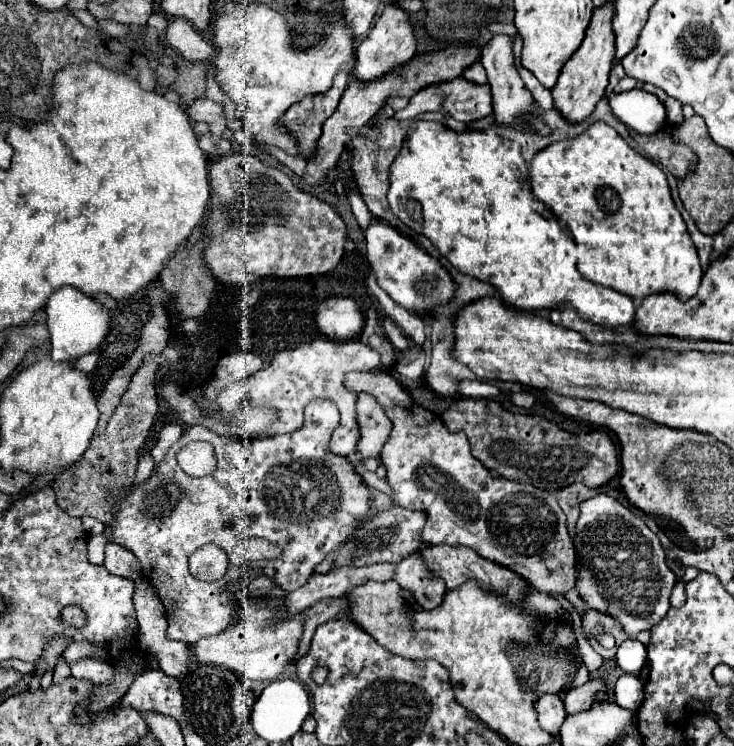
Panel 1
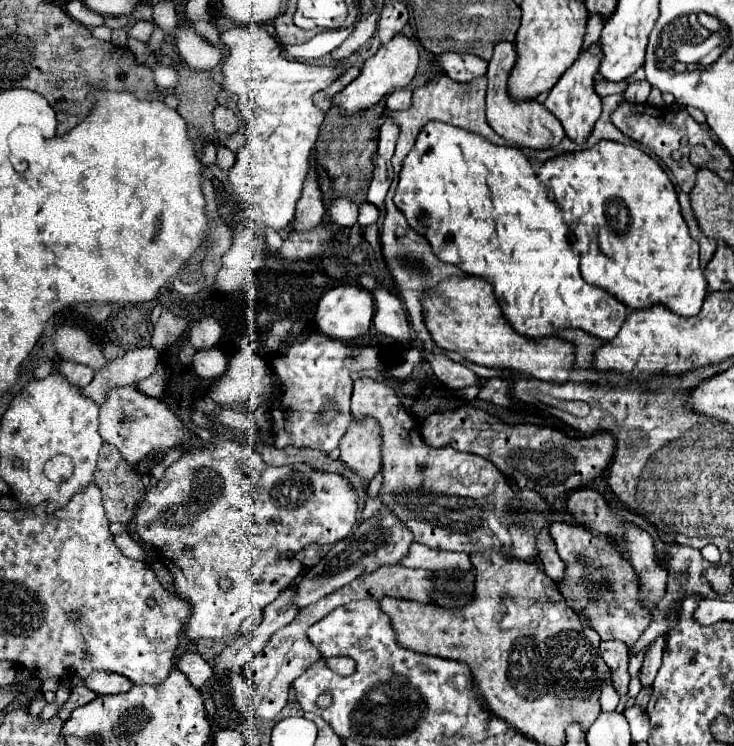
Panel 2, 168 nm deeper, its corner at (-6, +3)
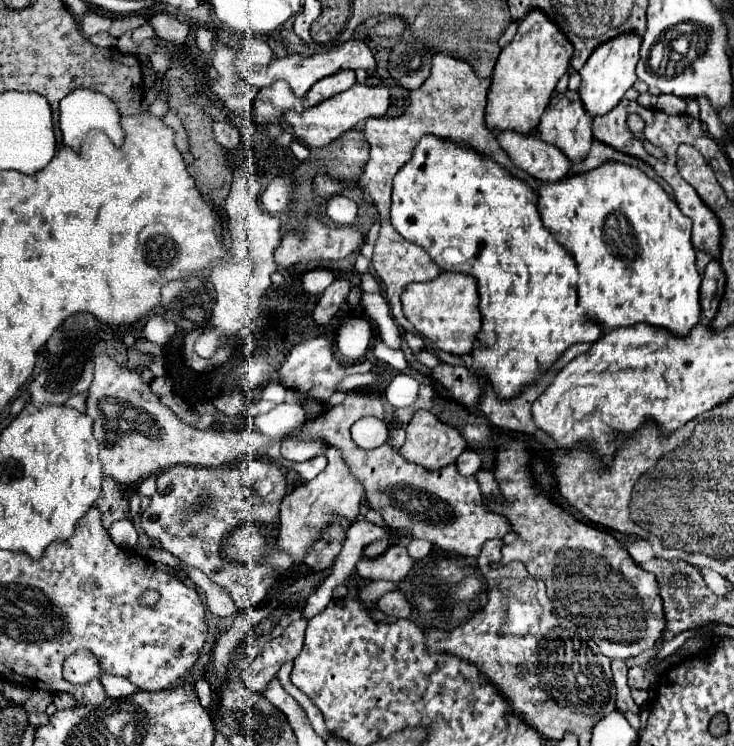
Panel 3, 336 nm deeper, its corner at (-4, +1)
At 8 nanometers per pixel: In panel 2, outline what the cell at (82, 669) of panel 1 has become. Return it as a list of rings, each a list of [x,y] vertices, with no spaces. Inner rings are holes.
[[[94,671],[86,679],[86,687],[90,687],[92,691],[96,691],[98,695],[116,695],[116,693],[128,691],[130,689],[130,681],[124,679],[122,675],[116,675],[116,673]]]

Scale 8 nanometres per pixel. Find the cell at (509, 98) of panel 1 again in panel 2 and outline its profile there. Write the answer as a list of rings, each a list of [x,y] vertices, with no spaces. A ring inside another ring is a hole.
[[[500,41],[494,47],[494,57],[488,63],[488,91],[486,91],[486,121],[488,125],[506,141],[518,143],[528,149],[552,149],[564,139],[564,129],[560,127],[560,121],[554,119],[554,115],[542,107],[538,101],[512,101],[508,97],[508,71],[514,67],[516,61],[516,51],[514,43],[510,41]]]

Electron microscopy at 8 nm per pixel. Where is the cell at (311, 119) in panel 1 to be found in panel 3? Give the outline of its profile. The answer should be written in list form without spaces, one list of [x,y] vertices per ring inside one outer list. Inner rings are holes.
[[[342,71],[342,73],[330,75],[330,77],[324,77],[316,85],[312,85],[312,89],[306,93],[304,107],[314,107],[314,105],[322,103],[324,99],[334,97],[336,93],[342,93],[342,91],[350,89],[354,83],[356,83],[356,73],[354,71]]]

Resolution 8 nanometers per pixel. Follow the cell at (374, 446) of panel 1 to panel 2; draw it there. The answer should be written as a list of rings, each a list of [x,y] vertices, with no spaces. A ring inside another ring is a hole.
[[[352,421],[338,449],[338,459],[364,483],[370,483],[380,471],[380,433],[376,421]]]

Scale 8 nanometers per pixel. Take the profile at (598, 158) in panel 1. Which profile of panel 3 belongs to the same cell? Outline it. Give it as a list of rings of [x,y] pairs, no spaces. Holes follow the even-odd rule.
[[[606,161],[602,163],[598,169],[592,169],[590,173],[578,173],[578,175],[570,175],[562,181],[554,181],[554,183],[542,183],[540,185],[540,193],[538,193],[538,213],[544,221],[544,225],[548,229],[554,229],[554,233],[560,237],[560,241],[570,249],[580,279],[578,279],[578,303],[580,307],[584,307],[586,315],[598,323],[602,323],[606,329],[616,329],[616,327],[626,327],[626,325],[634,325],[634,323],[650,323],[650,325],[658,325],[668,329],[674,335],[688,335],[692,331],[692,327],[700,321],[700,273],[696,269],[696,255],[694,255],[694,245],[690,239],[690,229],[692,229],[692,221],[678,209],[676,201],[672,201],[668,197],[668,193],[654,181],[650,179],[642,169],[638,169],[636,165],[628,165],[628,163],[620,163],[620,161]]]

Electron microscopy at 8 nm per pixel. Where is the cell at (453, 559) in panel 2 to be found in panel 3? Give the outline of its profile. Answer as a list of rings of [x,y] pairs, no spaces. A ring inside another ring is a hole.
[[[390,545],[382,555],[368,559],[362,557],[356,565],[356,571],[364,579],[380,579],[380,581],[400,581],[406,577],[406,573],[412,569],[414,559],[408,555],[408,551],[400,545]]]

